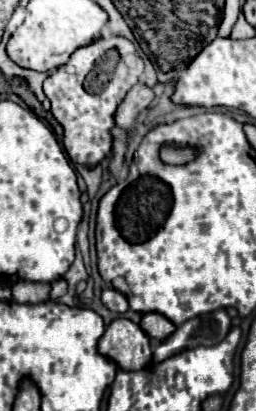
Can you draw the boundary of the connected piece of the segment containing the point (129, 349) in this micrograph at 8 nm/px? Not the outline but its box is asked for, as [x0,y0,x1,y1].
[99,318,153,370]

